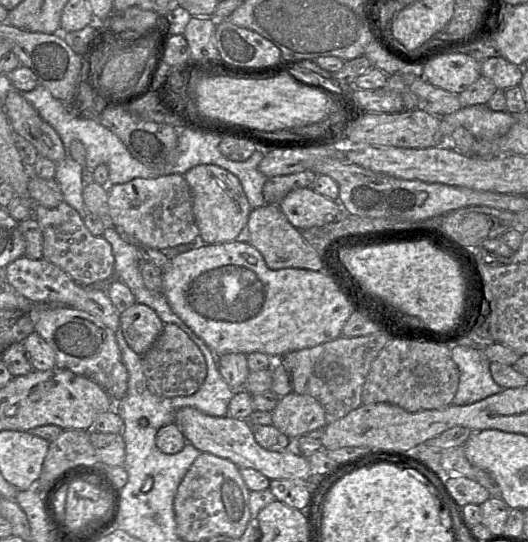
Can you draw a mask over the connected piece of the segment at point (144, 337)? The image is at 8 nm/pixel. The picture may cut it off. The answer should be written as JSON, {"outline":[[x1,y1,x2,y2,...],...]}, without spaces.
{"outline":[[135,303,120,313,120,327,128,345,140,356,155,344,165,323,147,305]]}

